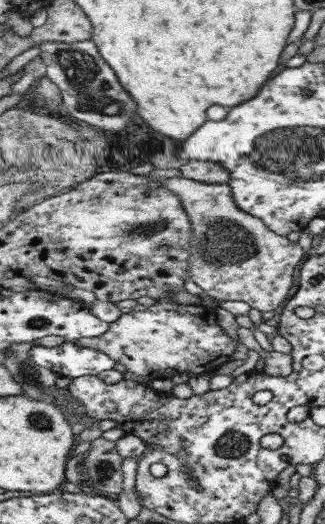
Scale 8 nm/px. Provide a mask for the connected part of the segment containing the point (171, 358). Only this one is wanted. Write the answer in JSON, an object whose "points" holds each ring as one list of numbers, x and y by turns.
{"points":[[170,298,160,301,159,305,151,305,151,308,120,313,115,321,109,323,109,330,105,334,91,337,83,336,77,340,77,346,97,349,108,354,115,362,124,365,126,371,145,379,171,377,180,372,192,372,194,375,210,374,221,364,232,360,231,354,235,352,235,342,217,325,215,306,207,306,207,304,202,303,198,306,184,306,173,303]]}

